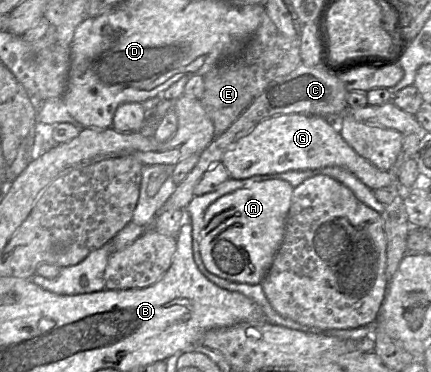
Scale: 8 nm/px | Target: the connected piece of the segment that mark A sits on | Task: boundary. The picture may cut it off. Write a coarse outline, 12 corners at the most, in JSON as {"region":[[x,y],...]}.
{"region":[[269,179],[214,201],[205,268],[261,284],[293,189]]}

